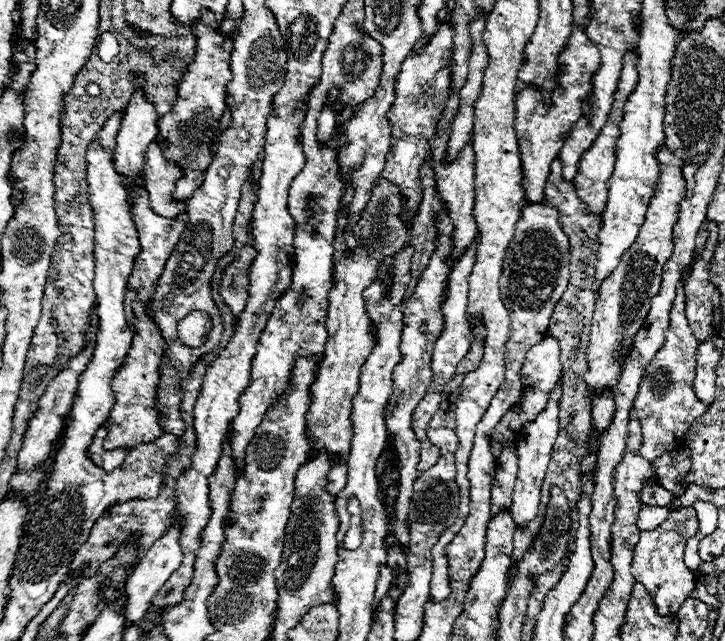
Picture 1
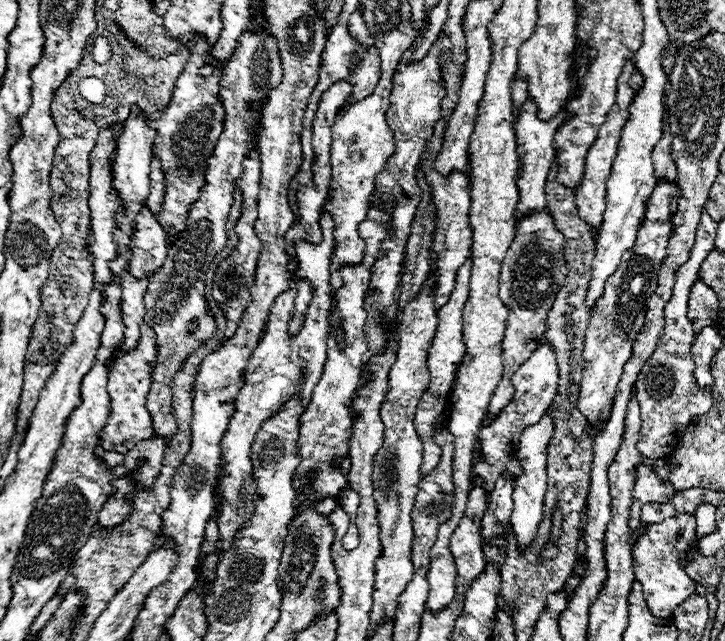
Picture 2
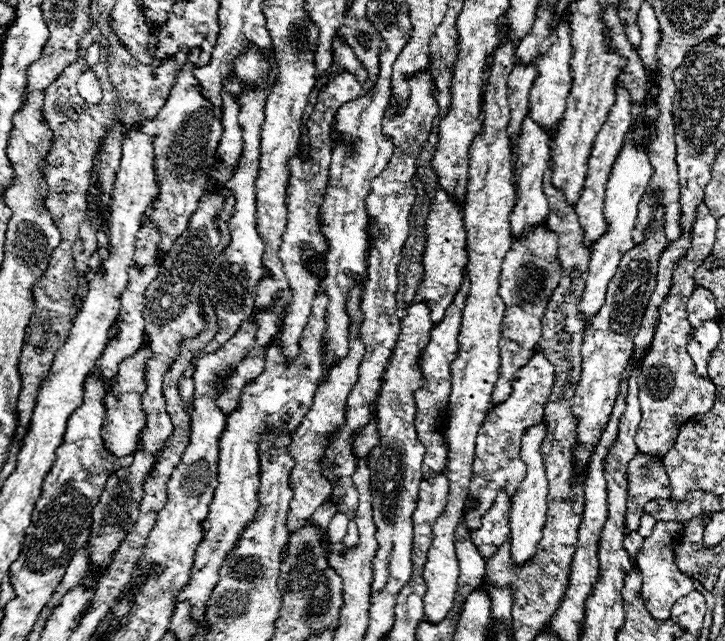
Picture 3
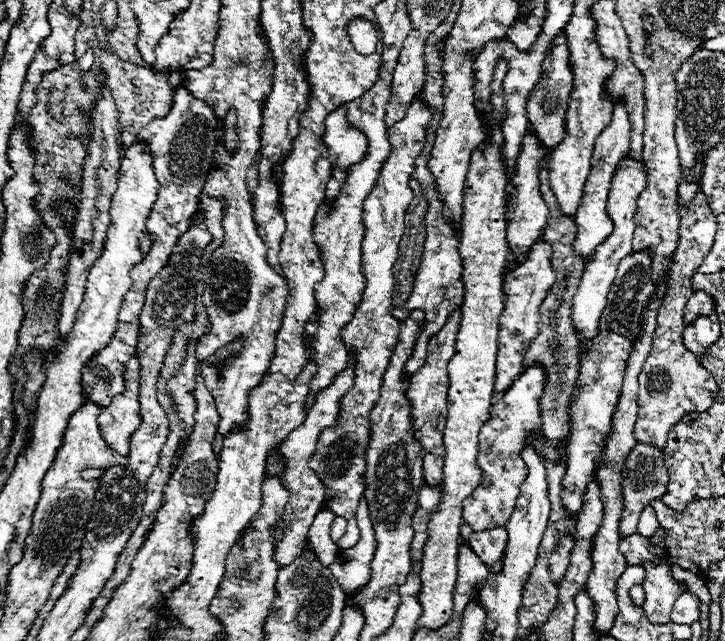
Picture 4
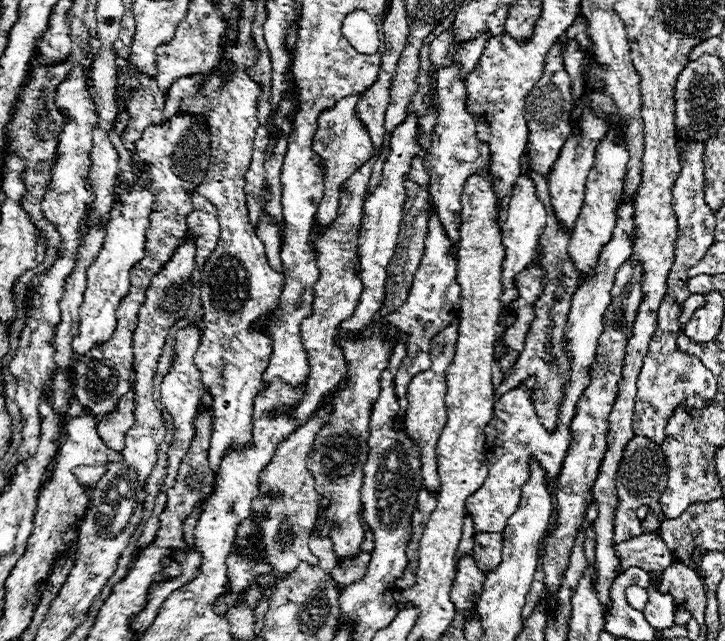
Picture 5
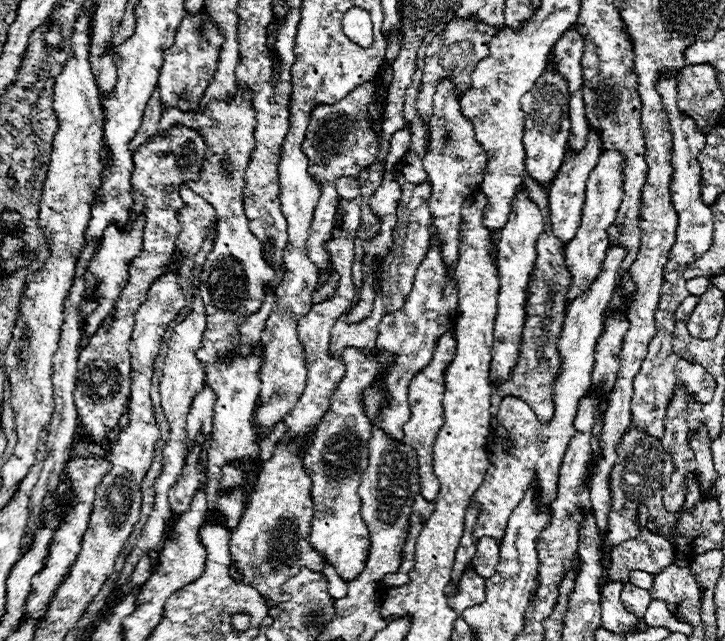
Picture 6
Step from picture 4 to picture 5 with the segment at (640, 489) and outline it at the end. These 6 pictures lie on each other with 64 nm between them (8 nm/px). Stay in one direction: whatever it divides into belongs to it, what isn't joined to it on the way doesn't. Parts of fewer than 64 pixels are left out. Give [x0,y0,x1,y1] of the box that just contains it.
[614,436,668,544]

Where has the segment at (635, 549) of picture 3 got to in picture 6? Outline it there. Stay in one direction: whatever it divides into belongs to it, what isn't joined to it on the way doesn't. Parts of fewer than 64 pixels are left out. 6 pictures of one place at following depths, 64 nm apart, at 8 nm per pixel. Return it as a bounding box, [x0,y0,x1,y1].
[608,528,674,582]

